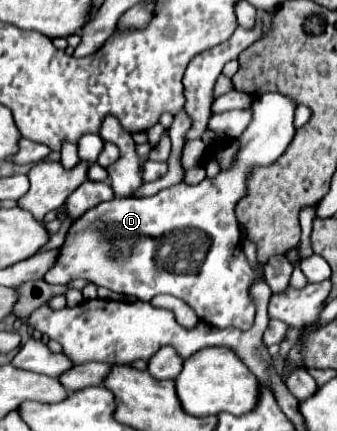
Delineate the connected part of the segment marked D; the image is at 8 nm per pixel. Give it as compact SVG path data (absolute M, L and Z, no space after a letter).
M263 94L253 102L253 120L245 132L237 138L239 150L229 168L221 170L215 178L205 178L203 182L189 186L185 182L165 188L149 198L113 198L101 202L73 220L67 230L65 242L59 246L59 256L55 266L45 274L49 284L67 284L71 280L83 278L97 286L109 288L123 296L135 296L137 300L149 302L157 294L171 294L185 300L199 320L217 328L237 328L249 330L255 320L255 304L249 298L249 286L255 278L241 250L241 232L235 218L235 206L247 194L249 174L259 166L269 166L287 150L295 136L293 114L295 102L281 94Z

